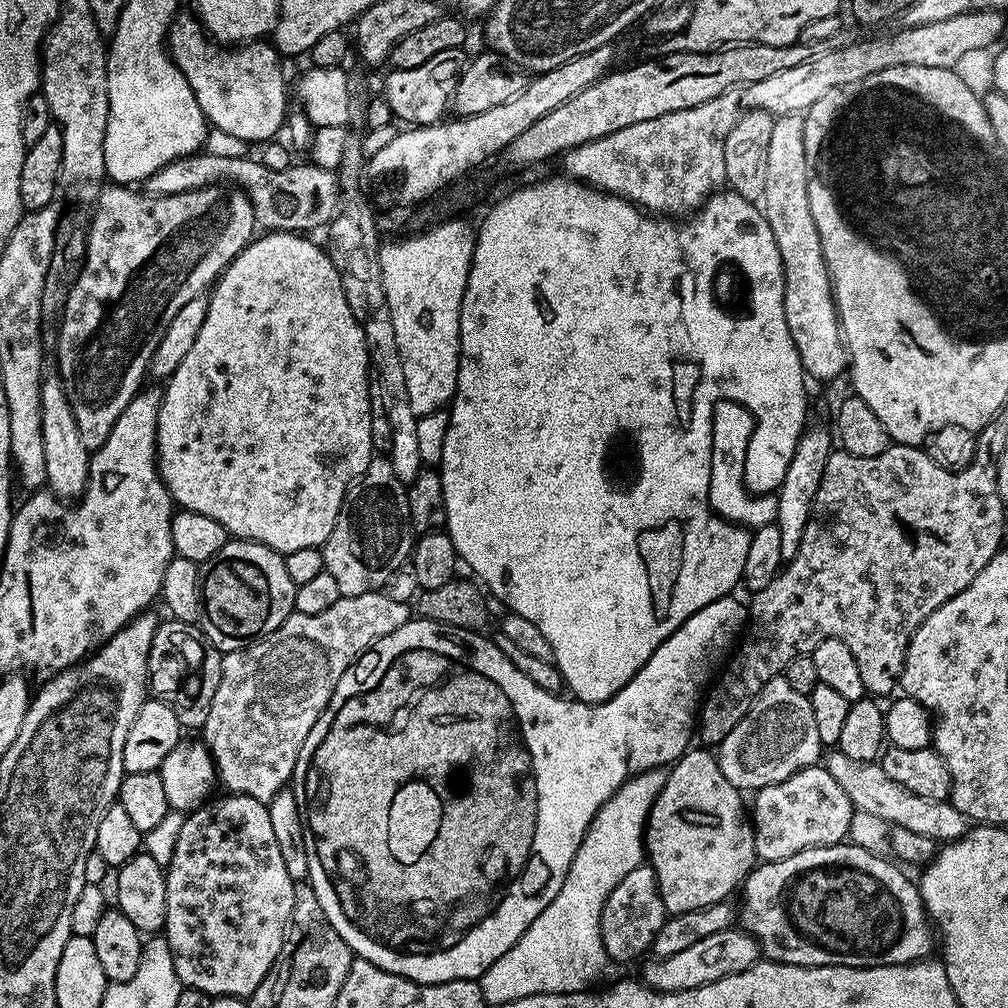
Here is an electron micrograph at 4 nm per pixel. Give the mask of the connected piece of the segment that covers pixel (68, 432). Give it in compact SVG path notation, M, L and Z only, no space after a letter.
M45 375L40 383L41 396L41 428L43 453L46 458L46 488L53 496L64 502L72 502L84 495L84 487L88 484L88 462L90 449L84 445L84 439L78 430L78 422L75 421L74 410L71 408L68 389L64 387L59 375Z

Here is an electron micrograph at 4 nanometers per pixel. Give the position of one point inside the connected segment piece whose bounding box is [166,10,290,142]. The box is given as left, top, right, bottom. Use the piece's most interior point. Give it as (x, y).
(241, 90)

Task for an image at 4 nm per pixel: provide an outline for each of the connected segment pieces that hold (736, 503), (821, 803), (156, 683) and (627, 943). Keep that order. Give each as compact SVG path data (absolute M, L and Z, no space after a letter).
M721 402L712 410L712 457L710 458L710 482L708 483L708 505L716 515L724 520L731 520L749 530L755 530L763 524L773 523L776 519L775 507L763 508L758 501L752 500L748 488L744 485L746 479L746 454L750 446L750 438L754 427L753 413L732 402Z
M822 766L803 768L786 782L759 789L755 796L750 823L756 855L761 861L790 858L790 854L798 854L803 848L830 846L847 837L854 811L852 803L846 798L846 790Z
M171 618L157 623L154 642L148 655L148 686L151 695L166 702L178 718L181 729L203 729L214 690L218 690L222 654L204 639L204 631L196 624L187 624Z
M647 862L639 864L634 870L630 870L630 874L626 874L626 878L622 878L622 882L618 882L618 886L614 886L614 890L610 890L606 906L602 906L600 933L606 946L606 954L610 954L610 958L617 962L639 961L651 949L665 919L662 894L658 890L654 870Z

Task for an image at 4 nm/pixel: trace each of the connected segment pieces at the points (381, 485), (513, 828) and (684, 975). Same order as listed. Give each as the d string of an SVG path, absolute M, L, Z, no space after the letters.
M373 455L364 473L349 484L334 530L330 530L330 538L322 545L324 571L338 582L341 596L378 592L390 574L409 563L413 543L406 485L394 478L387 455Z
M732 594L723 596L714 602L710 602L710 606L698 610L698 614L690 617L671 638L660 643L658 650L654 650L654 654L641 666L638 674L634 674L634 678L630 683L622 686L622 690L618 690L618 694L611 696L605 704L584 704L581 700L569 698L567 695L542 690L542 686L534 686L534 682L530 682L530 678L526 678L526 674L522 674L522 670L518 670L518 666L514 666L514 662L510 662L510 658L506 658L506 654L502 654L502 650L498 650L495 639L489 638L487 640L487 635L478 632L467 632L461 628L451 628L448 624L439 624L433 620L409 619L408 623L398 626L398 630L386 634L377 644L372 645L367 652L363 652L342 674L342 678L338 678L336 689L326 706L326 710L322 710L318 722L314 722L310 734L306 734L306 742L302 742L302 750L298 754L298 762L294 766L290 781L290 790L296 795L298 810L302 818L302 830L306 838L307 883L311 884L314 894L318 894L318 902L322 906L322 910L326 910L326 918L330 922L330 926L334 926L334 930L346 942L346 946L350 946L350 950L359 959L374 962L374 966L378 966L382 970L393 972L396 976L404 976L408 980L413 980L419 984L441 984L451 980L479 981L481 974L490 966L494 966L494 962L498 962L498 958L502 958L502 954L506 954L506 950L510 950L510 946L514 946L514 942L518 942L518 938L522 938L522 934L528 929L530 922L534 922L534 918L538 918L538 914L542 914L542 910L546 910L546 906L550 906L550 902L554 902L554 894L558 894L558 890L562 890L562 882L566 882L570 862L574 862L574 854L578 854L578 846L582 842L590 822L596 817L600 807L624 785L625 780L629 779L628 764L632 767L631 771L633 773L658 770L664 766L662 764L665 764L665 766L675 764L688 751L694 740L694 729L698 724L698 709L702 703L702 689L713 679L714 673L721 667L725 657L729 655L730 647L728 648L728 643L732 639L735 641L741 635L742 629L750 616L749 609L745 605L743 608L734 597L735 595Z
M733 926L726 930L718 930L718 934L710 934L707 938L701 938L699 942L693 942L686 950L670 954L670 958L645 959L642 982L655 992L694 990L698 986L710 986L730 974L742 974L742 970L754 967L761 956L760 945L756 943L755 938Z

